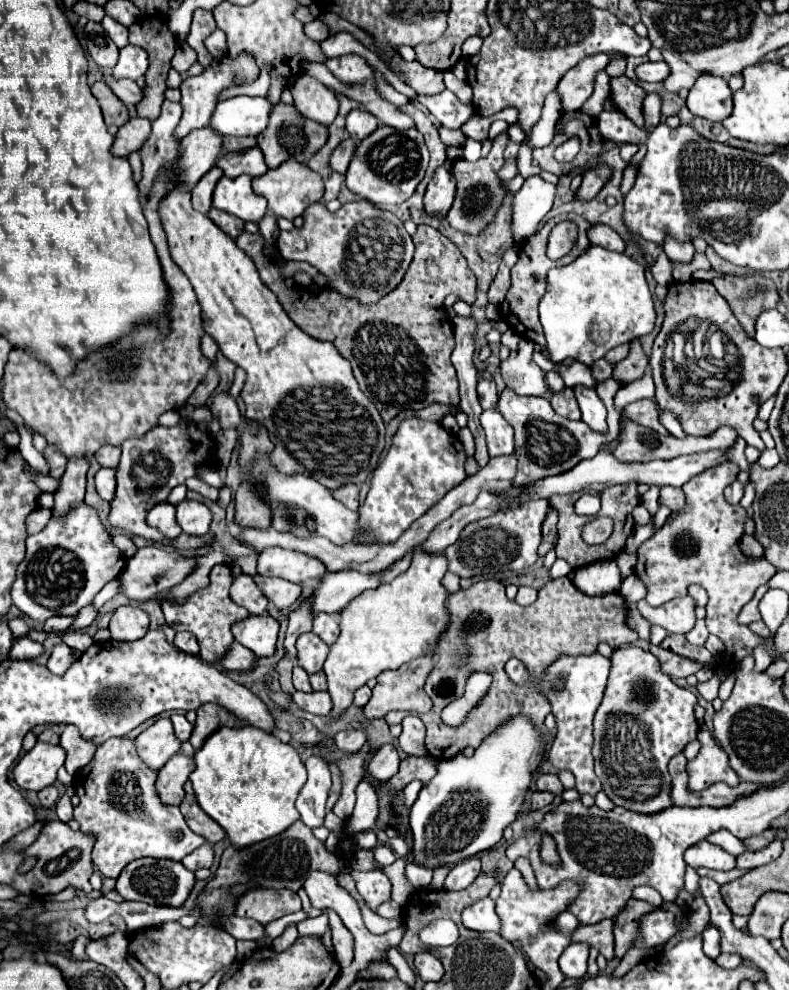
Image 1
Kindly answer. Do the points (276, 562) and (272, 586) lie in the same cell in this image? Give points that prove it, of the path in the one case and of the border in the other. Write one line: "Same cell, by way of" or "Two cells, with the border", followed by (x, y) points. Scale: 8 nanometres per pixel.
Two cells, with the border (257, 574), (264, 575), (267, 577), (280, 577), (286, 579), (287, 581), (291, 581), (291, 583), (303, 585)

